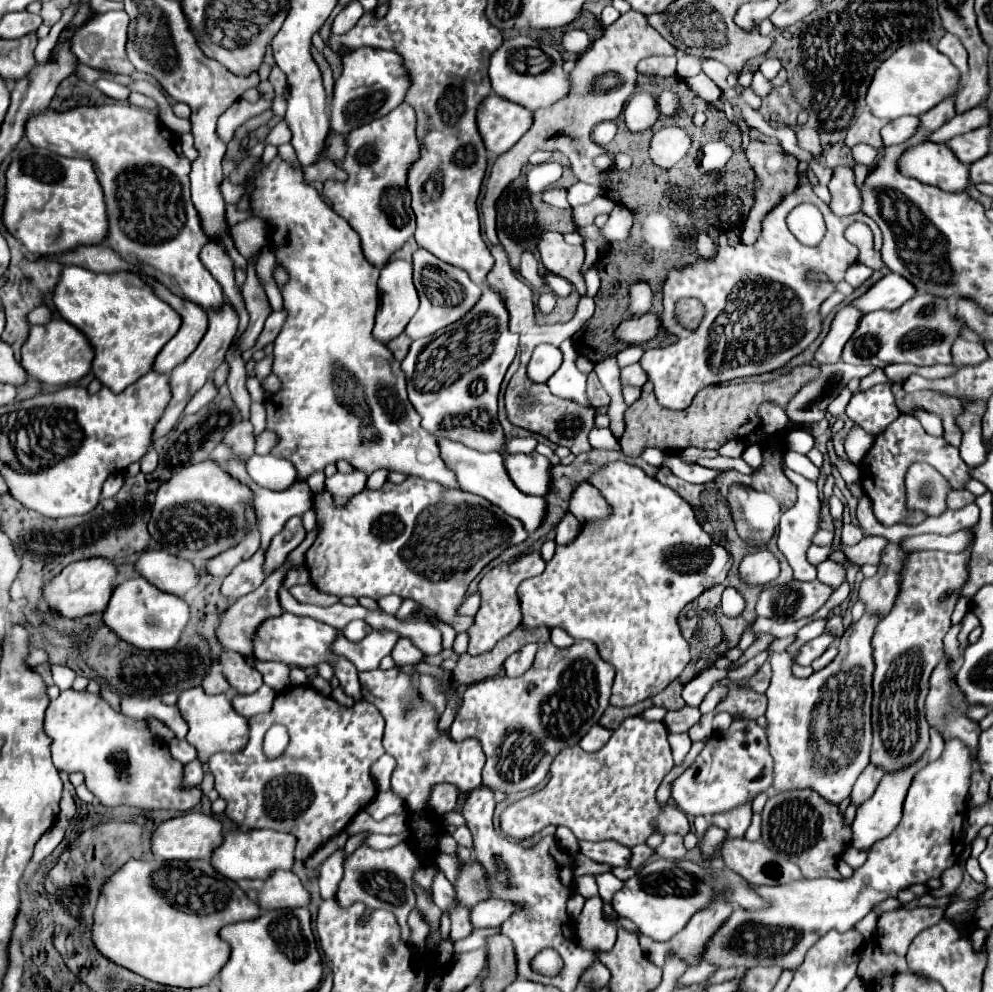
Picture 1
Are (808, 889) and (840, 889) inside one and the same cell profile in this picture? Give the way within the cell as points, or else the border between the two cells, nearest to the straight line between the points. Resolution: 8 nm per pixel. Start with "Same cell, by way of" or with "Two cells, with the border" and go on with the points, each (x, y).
Same cell, by way of (824, 890)

